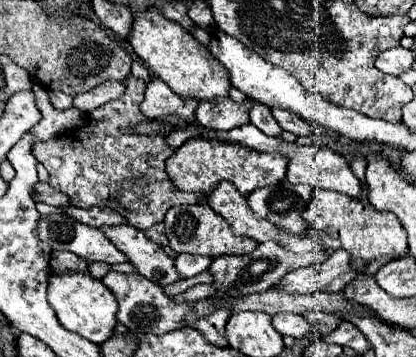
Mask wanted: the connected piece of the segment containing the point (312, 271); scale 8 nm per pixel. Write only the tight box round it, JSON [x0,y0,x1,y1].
[279,249,355,293]

